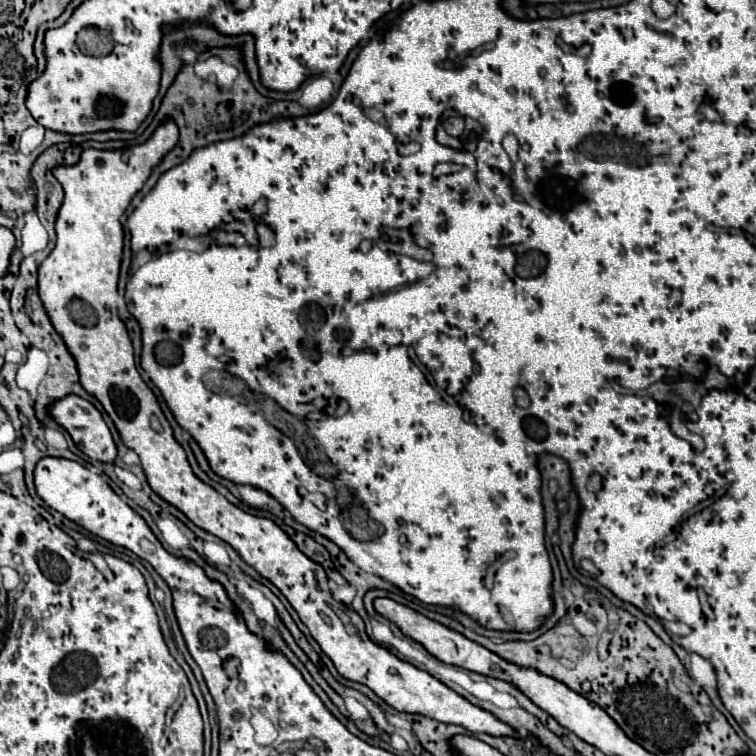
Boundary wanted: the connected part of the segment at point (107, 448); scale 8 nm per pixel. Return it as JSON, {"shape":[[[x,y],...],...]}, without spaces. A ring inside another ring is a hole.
{"shape":[[[69,394],[69,398],[61,398],[61,402],[53,402],[53,406],[49,406],[49,412],[71,434],[77,448],[81,452],[85,452],[89,458],[99,460],[99,462],[113,462],[115,460],[117,448],[115,448],[113,436],[109,432],[109,426],[105,424],[101,412],[91,402],[75,396],[75,394]]]}

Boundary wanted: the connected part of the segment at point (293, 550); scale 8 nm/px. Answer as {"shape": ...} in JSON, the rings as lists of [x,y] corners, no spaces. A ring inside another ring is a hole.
{"shape":[[[167,122],[159,126],[145,144],[137,144],[127,152],[89,148],[83,150],[79,164],[57,166],[57,170],[53,170],[65,190],[65,200],[55,222],[57,244],[39,270],[39,294],[55,330],[61,334],[69,352],[77,360],[83,388],[103,404],[125,446],[137,452],[153,492],[177,506],[199,528],[229,542],[247,564],[251,564],[263,578],[271,580],[297,610],[301,622],[309,628],[311,636],[333,660],[343,678],[367,684],[395,710],[423,714],[445,724],[459,724],[473,734],[485,732],[491,736],[523,738],[515,728],[501,722],[491,712],[471,704],[431,674],[399,660],[387,648],[375,644],[365,634],[359,614],[331,596],[323,566],[301,554],[293,540],[269,518],[243,512],[193,474],[187,454],[173,438],[173,430],[163,416],[153,390],[137,372],[131,338],[117,314],[117,280],[125,236],[119,218],[127,210],[131,198],[147,182],[151,170],[169,150],[177,146],[177,142],[179,130],[173,122]],[[341,612],[353,620],[359,628],[359,636],[349,636],[345,632],[339,618]]]}

